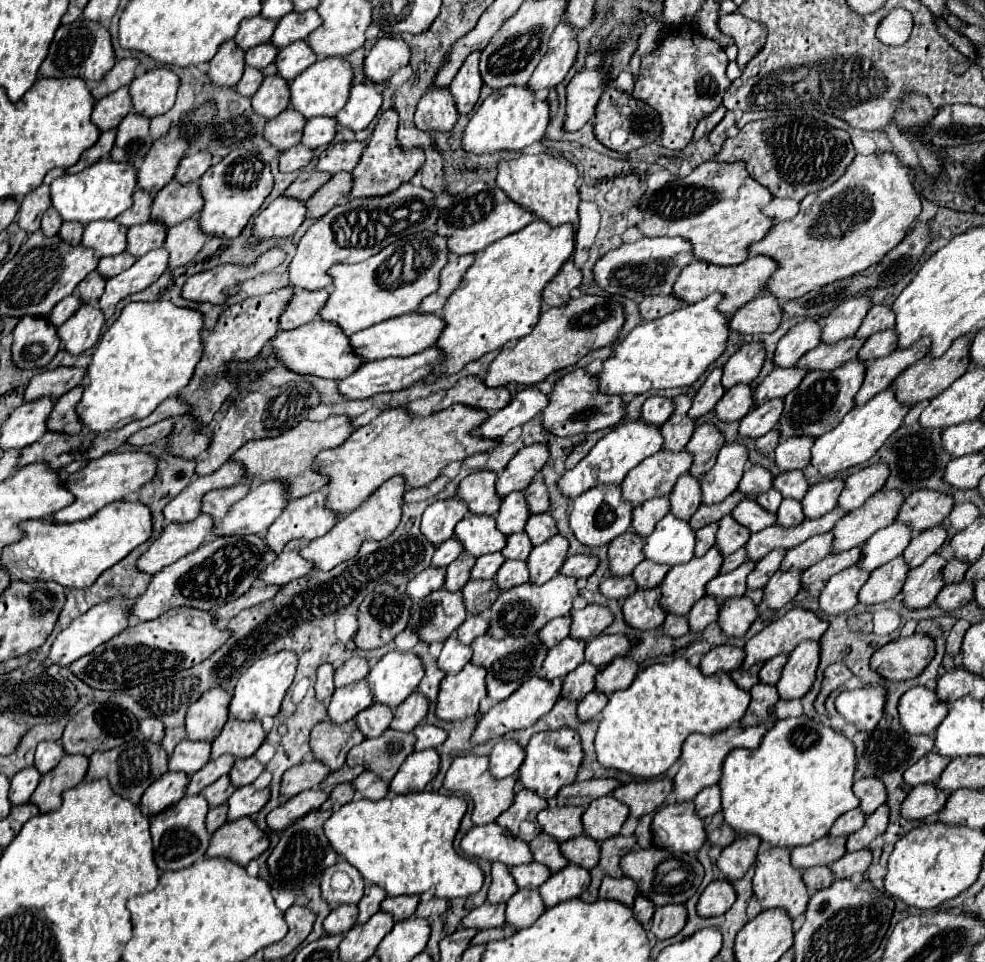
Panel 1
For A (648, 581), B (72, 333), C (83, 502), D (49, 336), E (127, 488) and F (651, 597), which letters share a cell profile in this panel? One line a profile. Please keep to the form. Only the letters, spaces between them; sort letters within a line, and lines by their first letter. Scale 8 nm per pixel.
A
B
C E
D
F

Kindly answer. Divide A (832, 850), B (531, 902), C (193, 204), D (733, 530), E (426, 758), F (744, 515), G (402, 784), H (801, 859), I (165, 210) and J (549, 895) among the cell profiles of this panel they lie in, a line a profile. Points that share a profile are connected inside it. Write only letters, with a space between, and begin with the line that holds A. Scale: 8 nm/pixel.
A H
B
C I
D
E G
F
J

